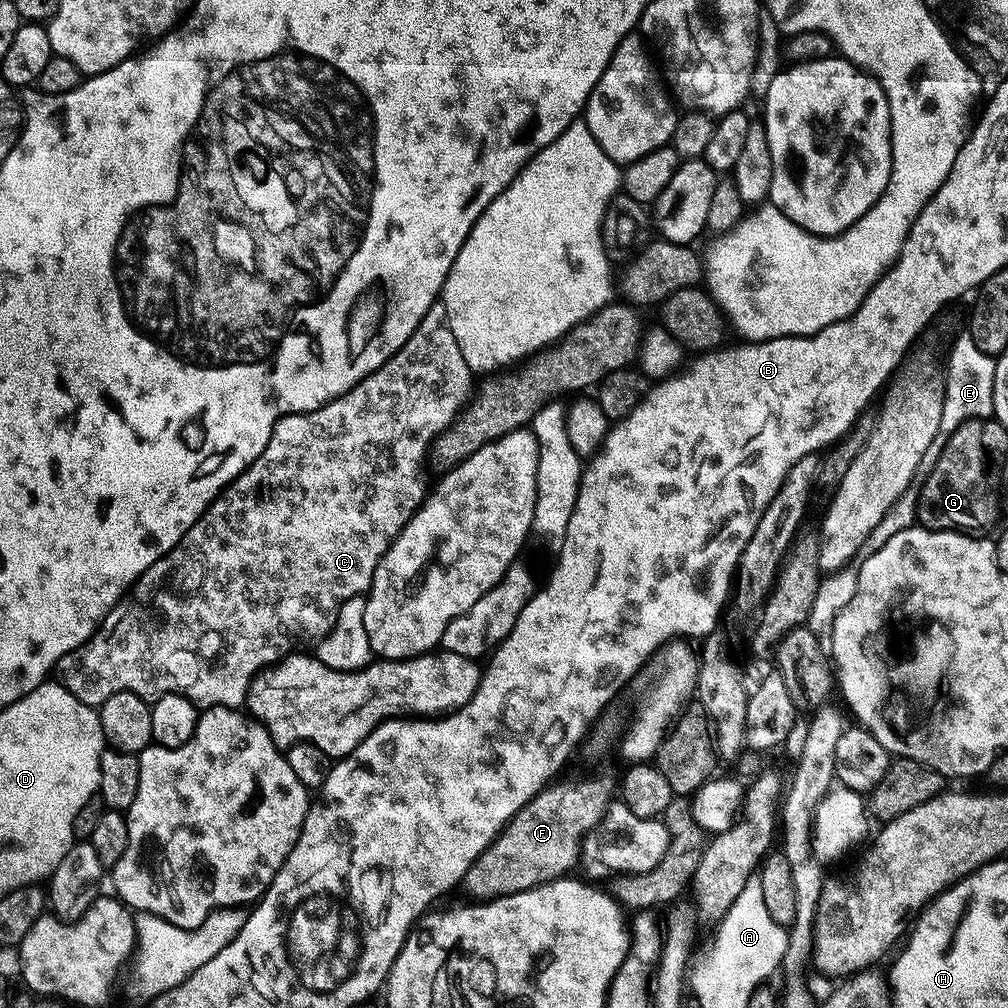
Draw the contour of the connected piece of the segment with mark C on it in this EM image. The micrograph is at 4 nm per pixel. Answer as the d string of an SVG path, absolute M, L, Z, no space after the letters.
M437 302L430 306L428 313L422 318L422 322L418 326L418 330L414 330L414 334L410 334L410 338L406 338L406 342L400 349L393 354L390 359L384 363L378 370L374 370L366 378L362 378L362 382L358 382L346 394L342 394L338 398L334 398L330 403L324 404L318 410L313 412L293 412L291 416L284 416L276 423L274 430L270 434L270 442L266 442L266 450L262 450L262 454L258 454L258 458L246 469L237 480L230 482L224 491L212 501L212 504L198 518L198 522L194 522L194 526L190 526L190 530L186 530L184 537L178 542L178 546L174 546L174 550L170 550L162 558L158 558L158 562L154 562L154 566L150 566L139 576L136 583L128 589L128 595L115 604L106 614L106 618L96 629L96 633L87 640L82 646L78 646L70 654L66 654L60 659L58 665L59 683L70 690L70 694L74 694L74 698L78 698L83 704L99 706L106 702L112 694L117 694L118 691L132 691L136 695L145 698L155 698L164 696L167 692L173 692L179 696L185 696L187 700L199 706L201 709L206 708L235 708L239 709L241 705L247 701L248 694L251 690L252 682L255 678L267 668L275 665L278 661L284 659L285 656L291 656L297 651L299 644L311 644L316 646L321 640L330 634L335 626L336 619L339 616L340 607L348 600L355 596L364 596L368 589L372 586L372 579L375 576L375 571L378 570L378 564L382 562L382 558L386 554L389 546L396 541L398 534L406 526L406 522L410 522L410 518L415 512L422 507L425 500L430 495L430 486L428 488L428 476L424 473L424 459L430 456L430 449L433 447L433 441L437 436L441 436L443 432L452 427L452 422L461 415L462 409L469 403L472 392L472 380L474 373L470 370L470 366L466 366L466 358L462 358L462 350L458 350L458 341L454 339L454 334L450 331L448 319L446 318L446 306L443 302Z

